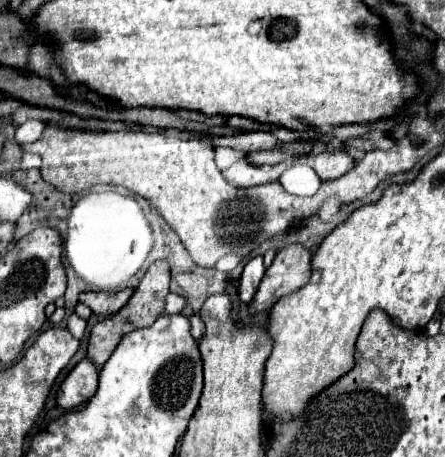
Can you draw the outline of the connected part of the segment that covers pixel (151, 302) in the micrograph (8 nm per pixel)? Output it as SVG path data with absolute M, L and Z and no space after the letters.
M158 259L158 261L154 261L154 263L148 267L144 279L142 279L140 285L136 287L136 291L134 291L134 295L130 297L130 301L128 301L116 315L112 315L112 317L100 321L98 325L94 325L92 335L90 335L90 343L88 343L88 357L90 357L90 361L92 361L94 365L102 367L102 365L110 359L112 351L116 349L116 345L120 343L120 339L122 339L126 333L130 333L130 331L134 331L134 329L140 329L140 327L144 327L144 325L152 325L152 321L156 321L156 317L164 313L164 299L166 299L166 295L170 293L168 287L170 287L170 267L168 267L168 263L166 263L164 259Z

